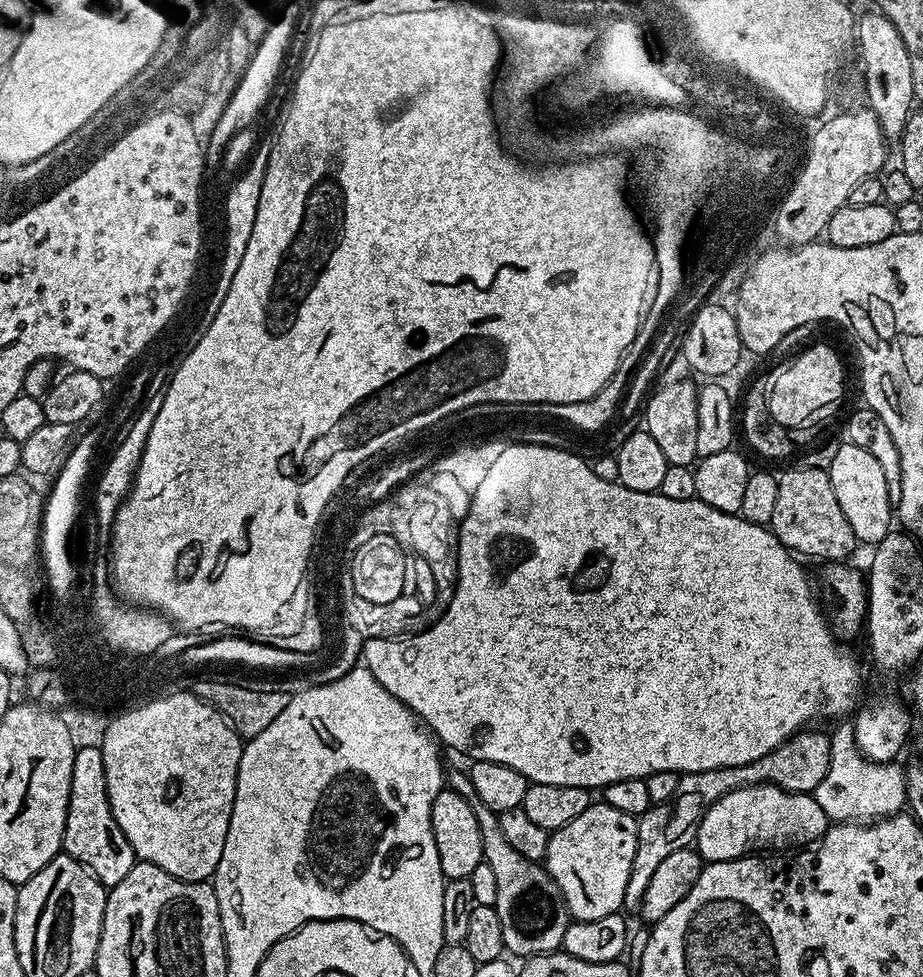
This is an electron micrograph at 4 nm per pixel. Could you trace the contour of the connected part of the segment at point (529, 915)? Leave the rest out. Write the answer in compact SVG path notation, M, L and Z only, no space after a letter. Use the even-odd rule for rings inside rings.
M449 769L446 774L447 787L452 788L456 793L461 794L470 803L470 808L474 812L474 816L478 821L481 831L482 850L484 861L493 871L495 880L497 881L497 897L495 898L495 910L498 918L501 919L502 936L505 951L511 955L520 956L519 958L527 958L530 956L540 955L546 952L557 951L562 945L567 930L570 917L568 908L565 906L564 896L558 890L557 884L547 872L547 869L541 863L523 858L522 854L515 850L510 842L503 837L499 815L494 813L488 806L483 805L481 798L474 791L471 785L467 771L463 769Z

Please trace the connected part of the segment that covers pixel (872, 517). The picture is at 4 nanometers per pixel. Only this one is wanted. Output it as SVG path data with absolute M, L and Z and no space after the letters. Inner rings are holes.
M841 443L838 454L834 454L826 471L830 486L834 486L834 498L838 498L838 506L842 506L842 514L846 514L846 522L850 522L850 530L854 530L857 541L874 545L882 542L894 528L894 505L886 490L882 466L878 466L874 454L866 454L862 446Z

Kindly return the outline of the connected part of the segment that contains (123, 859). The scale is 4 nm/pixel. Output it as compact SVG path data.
M98 747L76 751L74 774L70 774L70 802L66 810L62 852L86 866L86 870L94 873L107 889L118 886L138 863L135 850L126 842L126 834L122 834L118 822L114 822L110 798L106 794L106 762L102 762Z

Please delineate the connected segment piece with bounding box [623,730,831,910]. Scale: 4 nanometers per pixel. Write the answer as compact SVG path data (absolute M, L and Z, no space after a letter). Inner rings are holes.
M801 730L770 754L742 766L730 766L718 770L686 772L681 775L674 798L654 804L636 821L638 838L634 850L634 866L630 870L630 882L626 882L623 907L639 909L642 894L650 886L650 878L658 865L670 858L674 850L689 847L695 841L696 831L710 806L718 802L730 790L738 790L755 784L773 784L784 792L807 792L812 794L830 767L831 742L827 735L816 730Z

